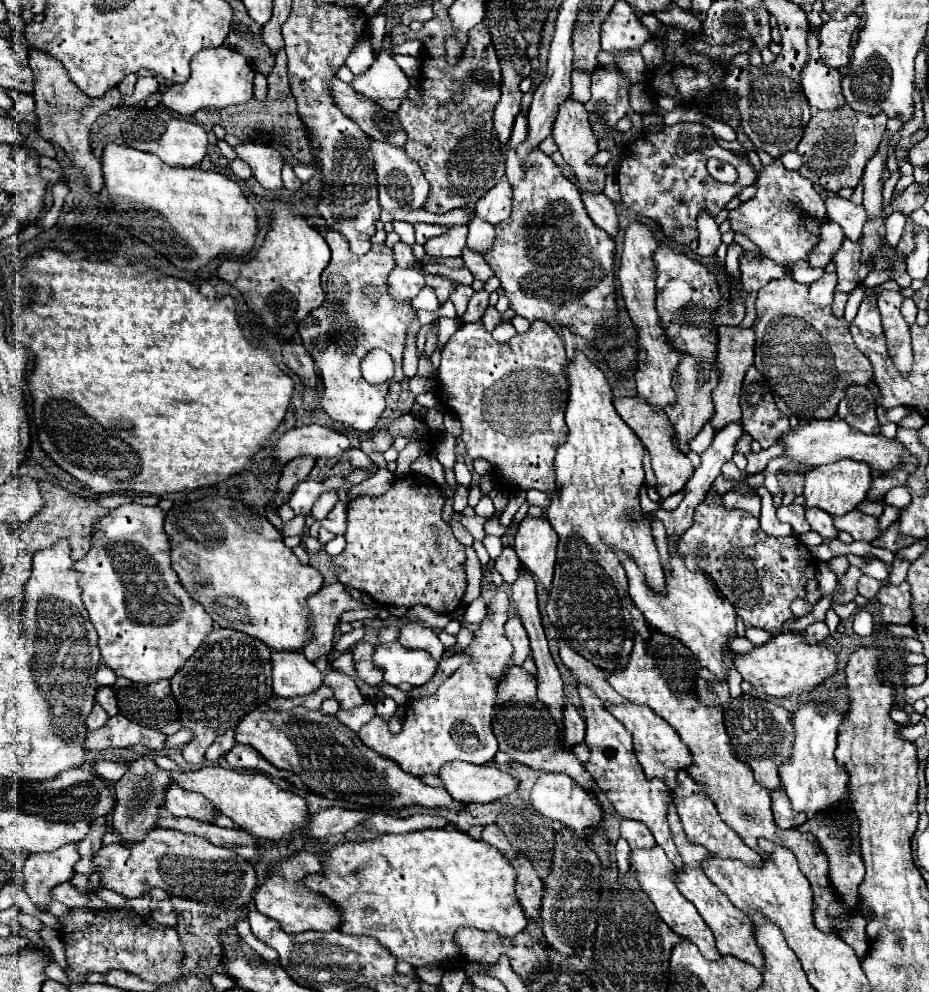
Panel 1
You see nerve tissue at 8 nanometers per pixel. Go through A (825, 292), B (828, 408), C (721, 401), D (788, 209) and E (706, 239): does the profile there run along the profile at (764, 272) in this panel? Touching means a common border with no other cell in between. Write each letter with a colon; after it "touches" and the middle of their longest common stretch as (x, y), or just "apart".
A: apart
B: touches (757, 294)
C: touches (744, 327)
D: touches (770, 259)
E: apart

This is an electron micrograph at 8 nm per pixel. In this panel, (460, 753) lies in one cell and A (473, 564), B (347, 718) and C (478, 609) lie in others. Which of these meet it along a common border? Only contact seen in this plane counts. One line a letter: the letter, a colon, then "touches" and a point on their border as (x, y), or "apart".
A: touches (480, 583)
B: touches (366, 722)
C: touches (486, 606)

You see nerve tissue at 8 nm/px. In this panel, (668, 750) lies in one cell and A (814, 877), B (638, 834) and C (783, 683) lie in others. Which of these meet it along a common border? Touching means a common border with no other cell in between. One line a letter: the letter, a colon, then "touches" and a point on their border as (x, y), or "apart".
A: touches (671, 726)
B: apart
C: apart

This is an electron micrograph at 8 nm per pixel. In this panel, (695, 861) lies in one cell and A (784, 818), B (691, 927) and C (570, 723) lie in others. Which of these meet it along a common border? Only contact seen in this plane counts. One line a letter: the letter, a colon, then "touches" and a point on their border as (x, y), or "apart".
A: apart
B: touches (697, 912)
C: apart

